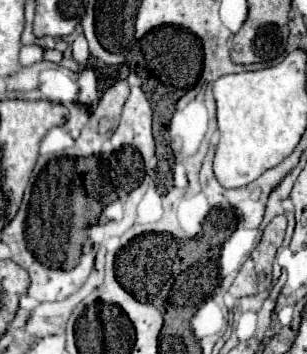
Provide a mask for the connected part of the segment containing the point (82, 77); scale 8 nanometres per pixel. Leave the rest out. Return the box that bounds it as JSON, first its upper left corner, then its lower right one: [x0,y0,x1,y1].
[79,68,99,106]

